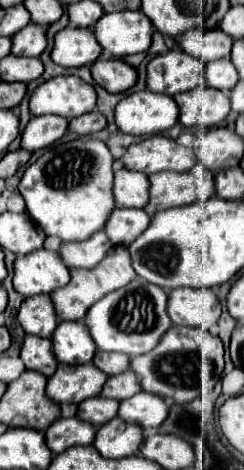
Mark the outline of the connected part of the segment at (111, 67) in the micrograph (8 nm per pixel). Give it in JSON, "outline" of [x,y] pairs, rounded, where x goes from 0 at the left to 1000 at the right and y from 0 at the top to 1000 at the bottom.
{"outline":[[[398,128],[373,136],[381,170],[439,196],[512,196],[561,174],[561,153],[504,128]]]}

